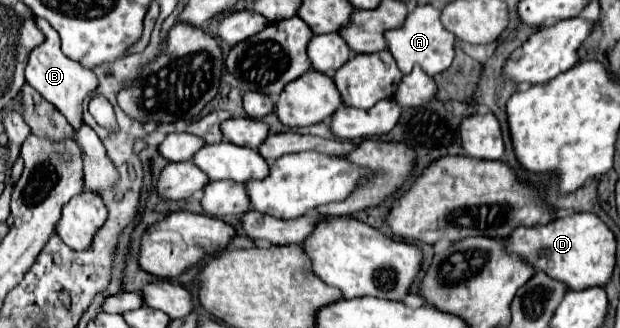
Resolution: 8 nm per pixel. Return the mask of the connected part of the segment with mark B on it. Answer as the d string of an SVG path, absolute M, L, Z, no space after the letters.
M36 19L38 29L44 33L46 41L42 45L38 45L36 49L32 49L28 65L26 65L26 81L46 99L50 101L66 119L72 127L80 129L82 121L82 103L84 99L98 87L98 79L90 69L84 69L80 63L70 61L62 49L60 49L60 37L58 33L52 29L52 25L48 25L48 21L44 19Z

